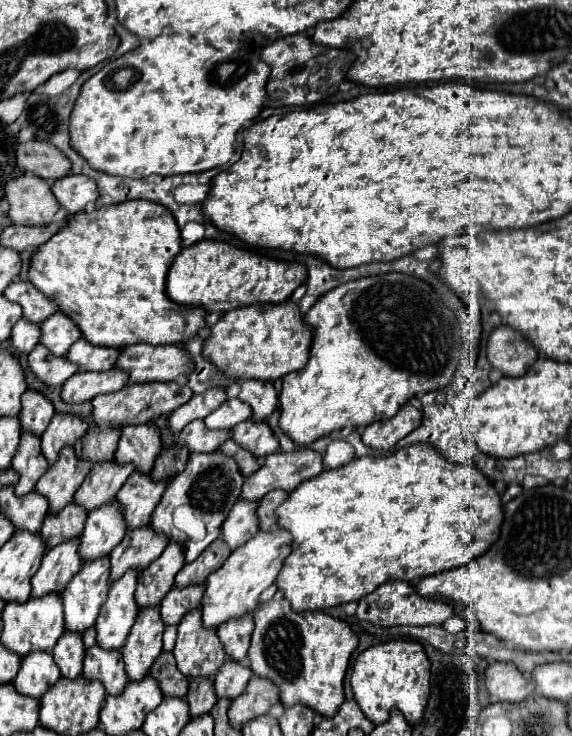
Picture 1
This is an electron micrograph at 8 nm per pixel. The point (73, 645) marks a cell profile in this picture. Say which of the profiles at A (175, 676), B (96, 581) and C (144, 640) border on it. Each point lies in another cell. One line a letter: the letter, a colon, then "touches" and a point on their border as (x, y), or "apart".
A: apart
B: touches (73, 631)
C: apart

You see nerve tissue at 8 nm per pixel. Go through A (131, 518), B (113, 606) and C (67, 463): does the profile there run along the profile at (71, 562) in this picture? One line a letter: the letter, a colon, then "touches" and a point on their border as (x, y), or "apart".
A: apart
B: apart
C: apart

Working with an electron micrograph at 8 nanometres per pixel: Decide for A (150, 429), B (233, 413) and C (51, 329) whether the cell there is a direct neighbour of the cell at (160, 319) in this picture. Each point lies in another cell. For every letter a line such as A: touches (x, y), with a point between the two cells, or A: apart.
A: apart
B: apart
C: touches (72, 320)

